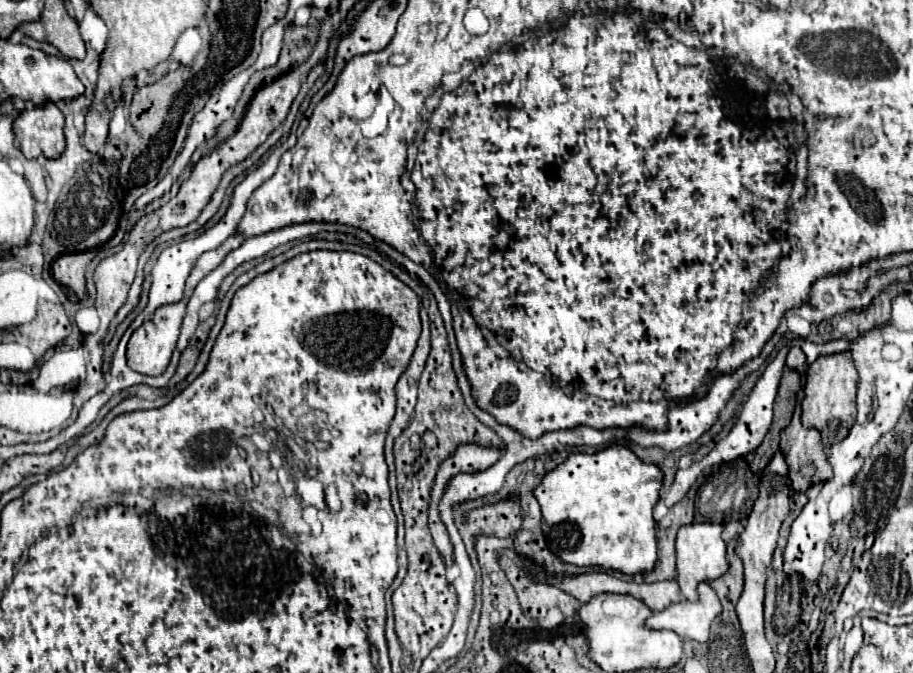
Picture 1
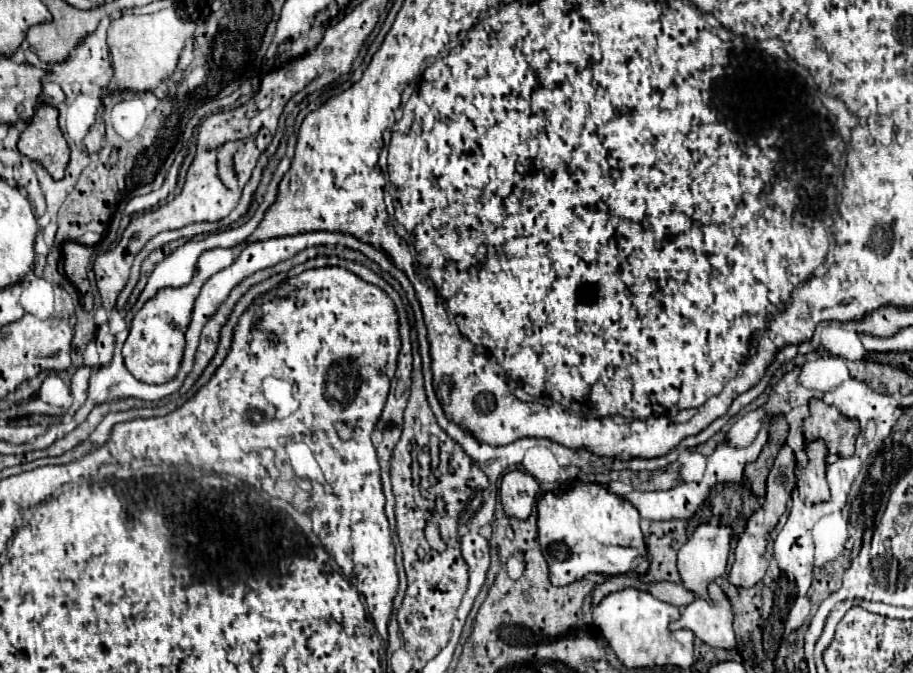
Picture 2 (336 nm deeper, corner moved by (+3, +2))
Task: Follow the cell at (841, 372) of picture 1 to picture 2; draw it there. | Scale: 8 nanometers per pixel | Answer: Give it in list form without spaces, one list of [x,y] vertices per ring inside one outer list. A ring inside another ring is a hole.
[[[811,400],[809,418],[803,422],[803,434],[807,442],[823,440],[831,454],[849,458],[855,452],[859,424],[845,418],[835,406],[827,406],[821,400]]]

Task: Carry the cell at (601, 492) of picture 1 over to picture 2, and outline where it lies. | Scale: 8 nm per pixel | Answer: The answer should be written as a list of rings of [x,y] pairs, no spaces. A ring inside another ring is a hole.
[[[575,482],[573,488],[569,488],[569,492],[561,494],[561,496],[547,492],[539,500],[537,510],[539,510],[539,542],[541,542],[543,556],[549,564],[549,578],[551,578],[553,586],[571,584],[587,574],[615,576],[615,574],[627,574],[627,572],[635,572],[635,574],[647,572],[649,558],[647,558],[643,532],[639,526],[639,522],[641,522],[639,512],[635,510],[635,506],[631,502],[611,494],[601,484]]]

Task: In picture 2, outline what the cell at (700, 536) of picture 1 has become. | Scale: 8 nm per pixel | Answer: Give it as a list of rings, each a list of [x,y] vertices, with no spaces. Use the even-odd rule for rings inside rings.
[[[701,524],[693,536],[687,540],[687,544],[679,550],[679,574],[683,580],[683,586],[691,590],[693,594],[709,600],[707,586],[725,574],[727,558],[729,558],[729,544],[731,544],[731,528],[729,526],[711,526]]]

